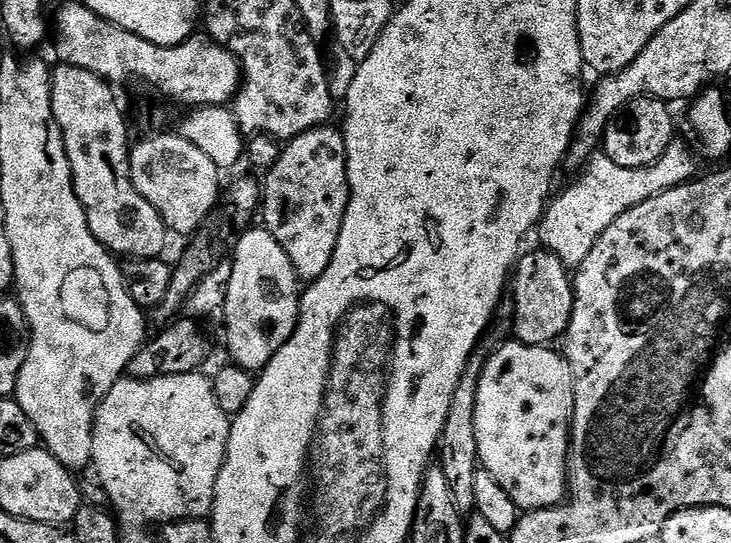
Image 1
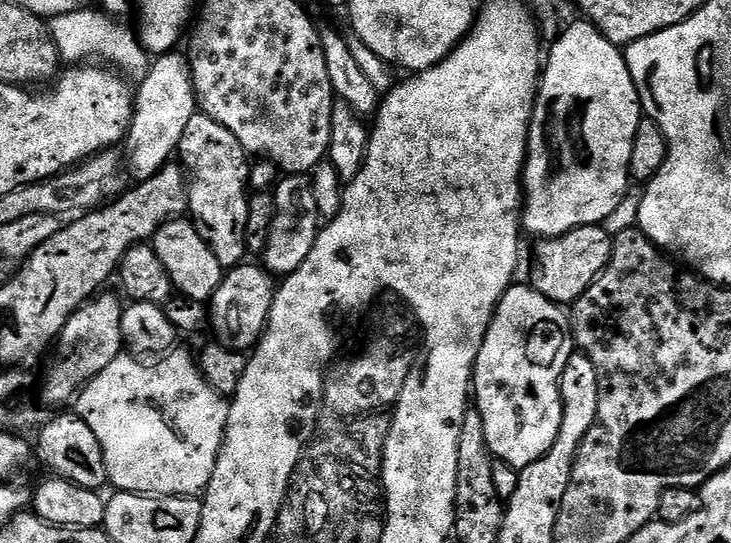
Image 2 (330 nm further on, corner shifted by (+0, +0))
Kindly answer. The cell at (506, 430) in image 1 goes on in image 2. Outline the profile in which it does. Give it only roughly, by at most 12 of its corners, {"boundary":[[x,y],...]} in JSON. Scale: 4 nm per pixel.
{"boundary":[[504,293],[472,370],[489,452],[522,470],[564,413],[565,309]]}

